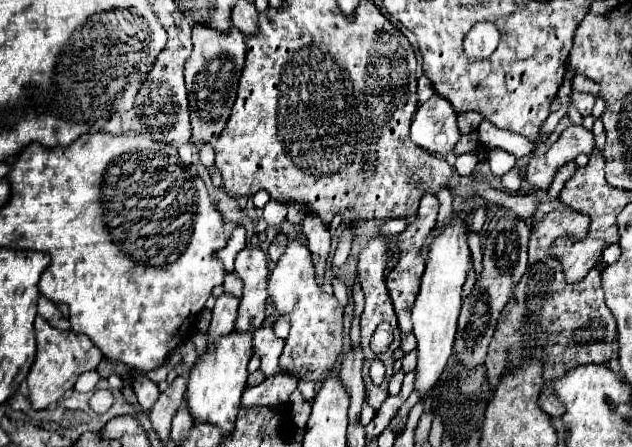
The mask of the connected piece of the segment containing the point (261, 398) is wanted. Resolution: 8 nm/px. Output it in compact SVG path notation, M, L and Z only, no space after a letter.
M277 368L275 374L271 374L259 386L245 388L243 398L241 398L241 406L243 408L253 408L253 406L279 408L279 406L287 404L287 400L295 388L297 388L297 378L291 376L283 368Z

